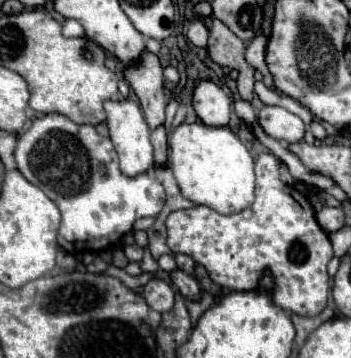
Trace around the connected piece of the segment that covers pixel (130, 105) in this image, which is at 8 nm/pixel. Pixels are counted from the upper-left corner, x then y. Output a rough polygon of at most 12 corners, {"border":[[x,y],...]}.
{"border":[[135,99],[107,101],[107,127],[121,171],[153,165],[151,129]]}

